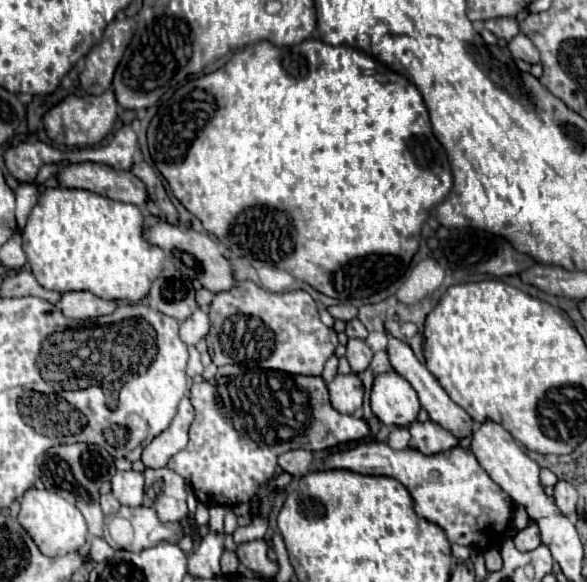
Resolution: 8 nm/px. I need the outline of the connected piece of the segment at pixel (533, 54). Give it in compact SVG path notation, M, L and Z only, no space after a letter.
M517 34L509 42L509 50L511 50L511 56L515 60L525 60L529 64L537 64L539 62L539 50L533 46L533 42L525 34Z

